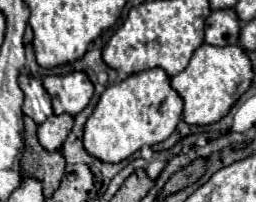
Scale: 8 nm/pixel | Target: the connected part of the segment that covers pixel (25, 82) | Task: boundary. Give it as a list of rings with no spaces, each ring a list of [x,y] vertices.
[[[27,73],[19,77],[19,87],[25,93],[25,103],[23,103],[23,115],[31,117],[37,125],[41,125],[51,113],[51,97],[43,87],[41,79],[35,79]]]

